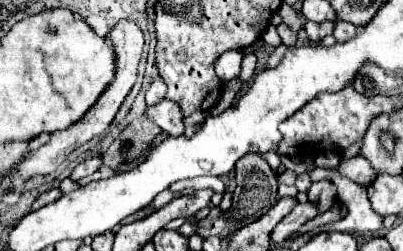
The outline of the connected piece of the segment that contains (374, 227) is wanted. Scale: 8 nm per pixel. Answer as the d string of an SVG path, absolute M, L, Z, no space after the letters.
M279 155L281 163L287 168L295 171L298 175L307 173L312 182L322 179L329 179L337 185L339 191L339 201L345 203L347 215L335 223L325 225L327 231L353 231L353 233L373 233L383 227L383 217L377 215L371 209L367 189L349 181L340 173L326 170L323 168L314 168L309 171L304 164L295 164L287 155Z

